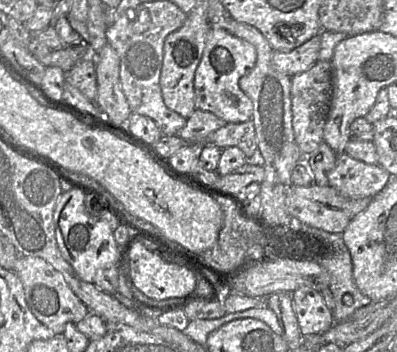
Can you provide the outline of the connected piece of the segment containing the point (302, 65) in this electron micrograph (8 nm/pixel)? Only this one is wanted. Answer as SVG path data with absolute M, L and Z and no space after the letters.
M320 34L289 52L273 52L272 65L289 77L302 73L318 62Z

